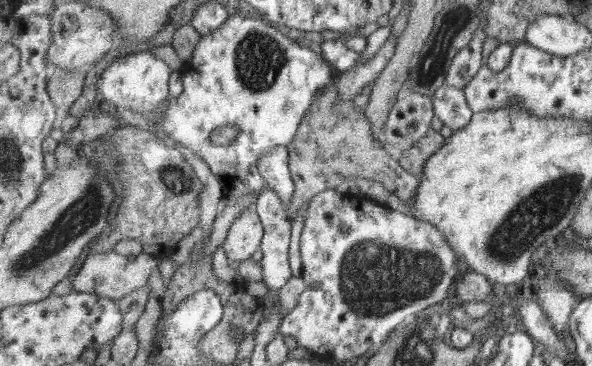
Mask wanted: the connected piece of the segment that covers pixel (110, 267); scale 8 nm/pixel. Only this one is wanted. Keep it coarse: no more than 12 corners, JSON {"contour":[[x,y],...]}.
{"contour":[[86,255],[75,291],[116,301],[149,282],[160,257]]}

